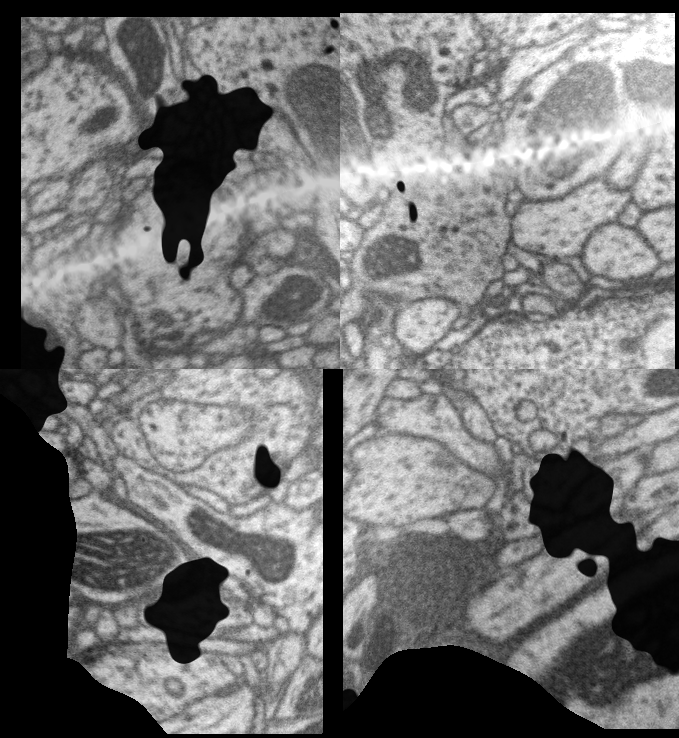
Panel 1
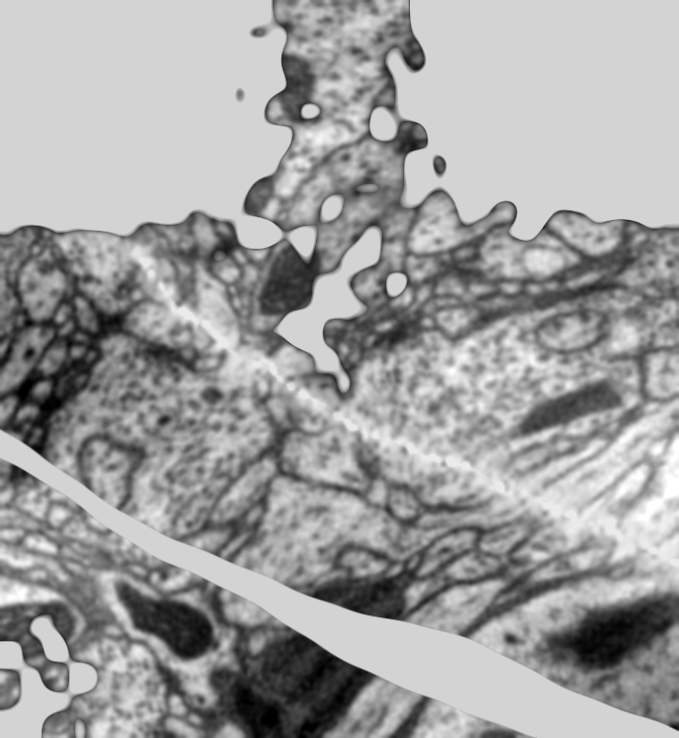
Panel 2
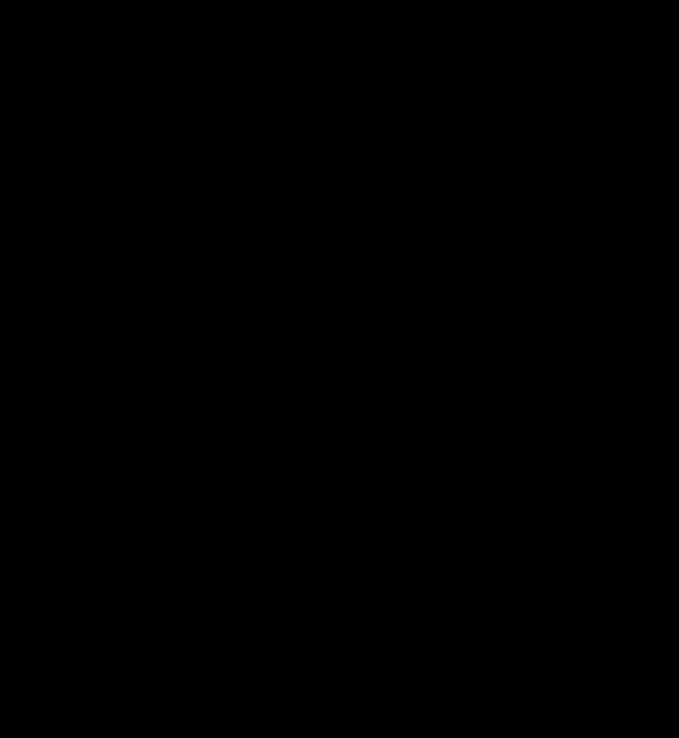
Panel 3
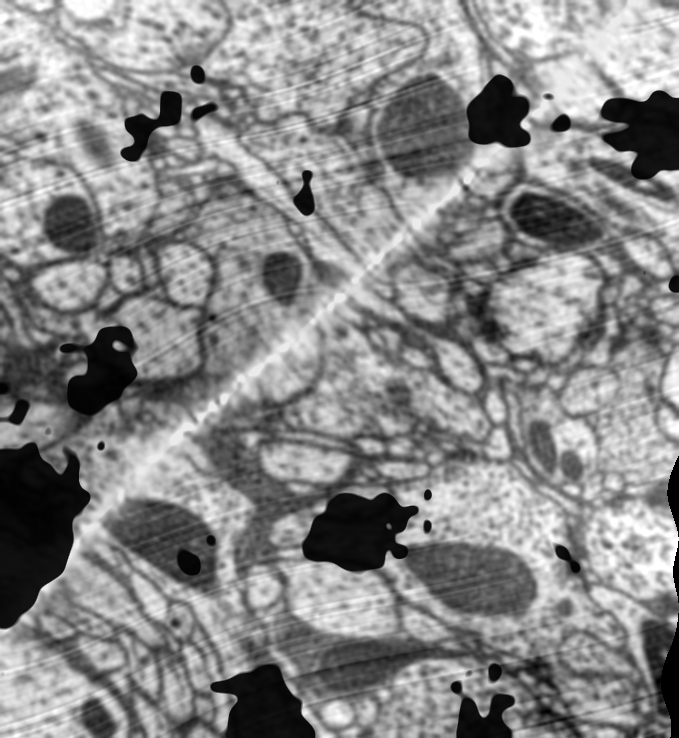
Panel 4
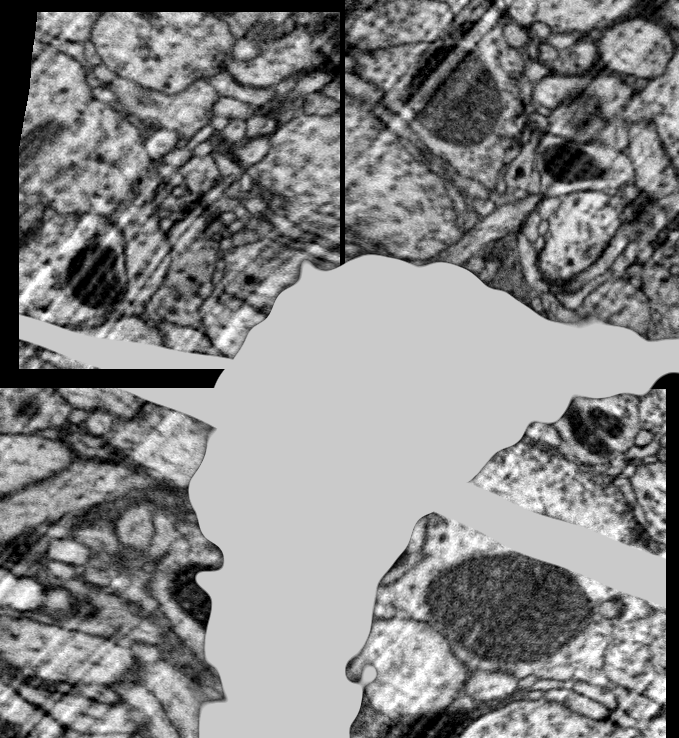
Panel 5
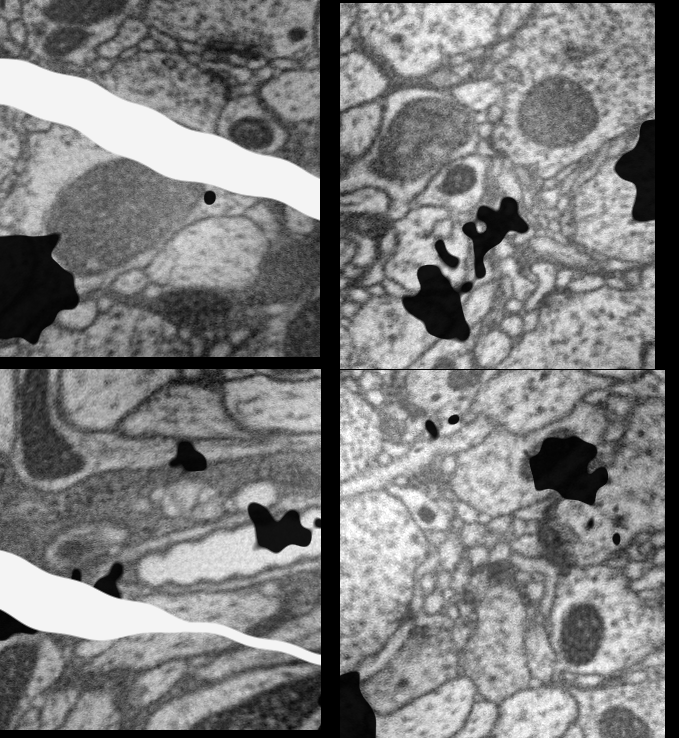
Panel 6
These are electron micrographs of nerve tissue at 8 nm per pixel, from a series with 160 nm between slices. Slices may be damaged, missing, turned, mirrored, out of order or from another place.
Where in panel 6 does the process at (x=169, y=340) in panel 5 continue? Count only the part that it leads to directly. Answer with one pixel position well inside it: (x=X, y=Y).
(x=480, y=722)

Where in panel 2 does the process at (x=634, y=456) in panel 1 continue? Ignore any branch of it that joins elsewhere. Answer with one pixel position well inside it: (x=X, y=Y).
(x=498, y=543)

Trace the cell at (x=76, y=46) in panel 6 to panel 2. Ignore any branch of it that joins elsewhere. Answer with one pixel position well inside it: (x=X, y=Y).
(x=28, y=346)

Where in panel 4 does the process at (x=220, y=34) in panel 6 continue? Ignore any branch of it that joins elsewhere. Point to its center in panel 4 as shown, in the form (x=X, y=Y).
(x=370, y=389)

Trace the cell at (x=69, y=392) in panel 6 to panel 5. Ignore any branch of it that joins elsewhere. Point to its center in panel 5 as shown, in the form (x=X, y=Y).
(x=178, y=449)

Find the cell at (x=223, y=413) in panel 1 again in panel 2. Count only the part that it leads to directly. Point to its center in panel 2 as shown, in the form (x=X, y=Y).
(x=107, y=472)

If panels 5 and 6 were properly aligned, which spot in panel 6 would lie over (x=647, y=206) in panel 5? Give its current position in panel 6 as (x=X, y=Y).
(x=350, y=240)

